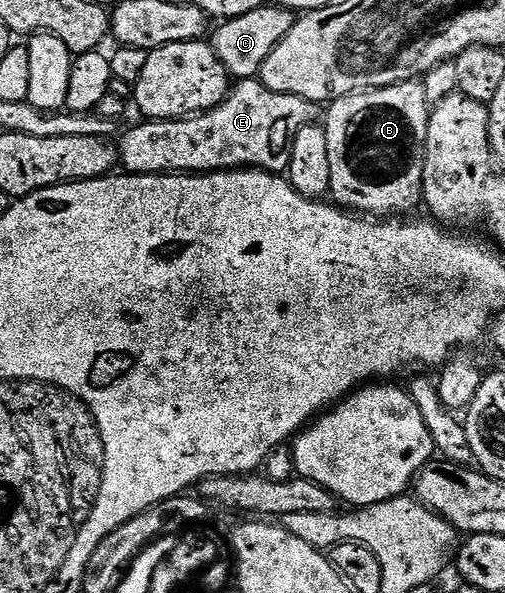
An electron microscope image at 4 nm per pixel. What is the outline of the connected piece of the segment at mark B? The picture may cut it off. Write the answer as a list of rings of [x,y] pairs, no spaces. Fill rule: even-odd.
[[[420,81],[396,82],[393,86],[384,86],[378,90],[362,90],[355,94],[348,94],[328,103],[323,119],[323,125],[327,132],[327,153],[331,159],[331,188],[329,194],[336,205],[361,216],[372,216],[377,220],[389,220],[394,216],[405,216],[408,210],[422,205],[421,185],[423,184],[423,156],[425,155],[425,141],[427,140],[427,124],[429,123],[429,111],[431,103],[425,98],[425,87]]]

